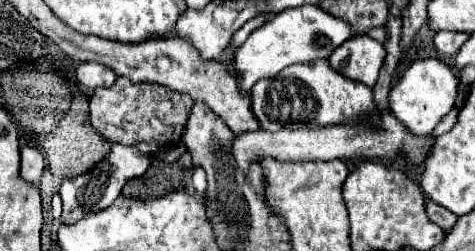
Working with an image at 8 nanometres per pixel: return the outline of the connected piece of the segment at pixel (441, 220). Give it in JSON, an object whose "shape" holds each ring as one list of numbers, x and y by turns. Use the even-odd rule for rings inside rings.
{"shape":[[429,200,429,202,425,204,425,210,427,210,429,220,433,220,437,226,441,226,441,228,445,228,445,230,453,228,453,224,455,224,455,214,449,212,447,208,443,208,443,206,435,204,433,200]]}

